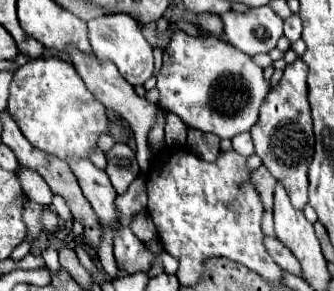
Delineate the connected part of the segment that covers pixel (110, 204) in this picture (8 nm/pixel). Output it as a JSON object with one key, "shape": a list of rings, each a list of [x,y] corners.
{"shape":[[[78,159],[78,163],[74,163],[72,171],[78,177],[82,193],[90,201],[94,213],[98,215],[98,223],[104,231],[100,247],[98,247],[98,259],[100,259],[102,267],[112,265],[114,263],[114,255],[112,255],[114,237],[116,237],[116,229],[120,227],[120,219],[122,219],[122,215],[114,203],[116,191],[112,187],[108,175],[104,171],[96,169],[90,159]]]}

